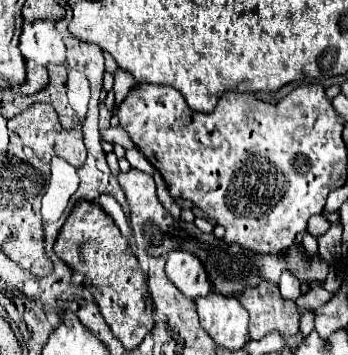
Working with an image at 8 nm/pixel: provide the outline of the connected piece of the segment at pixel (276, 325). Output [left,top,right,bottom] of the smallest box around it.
[238,283,300,339]

